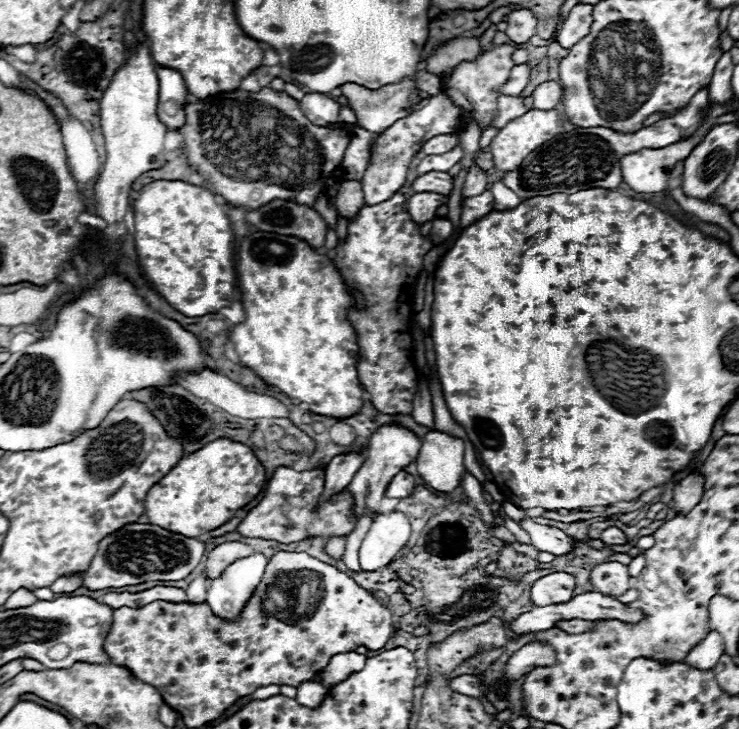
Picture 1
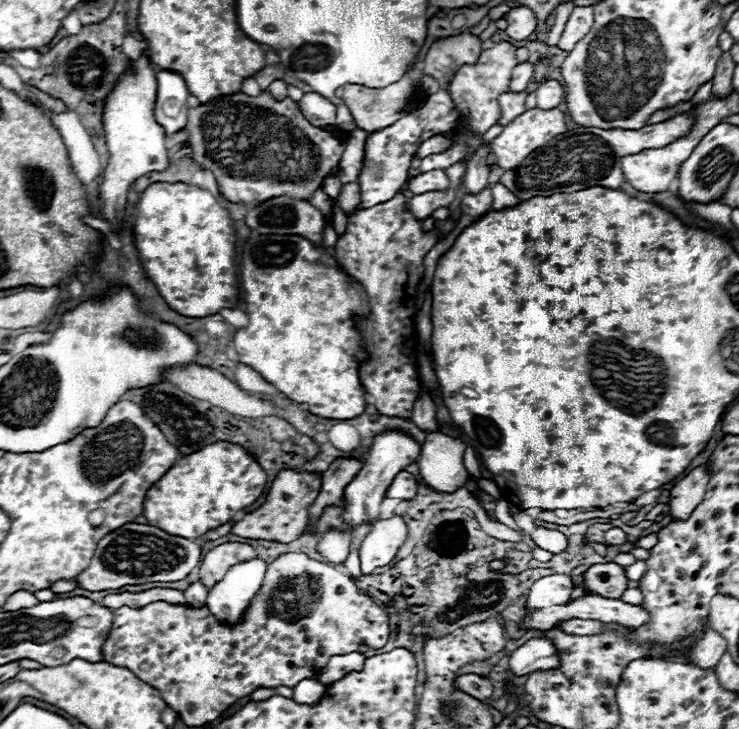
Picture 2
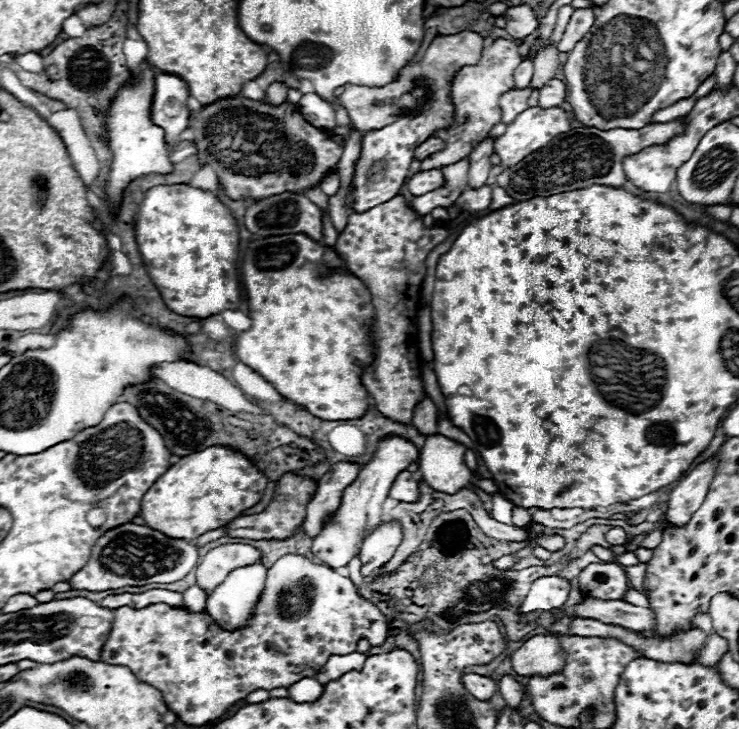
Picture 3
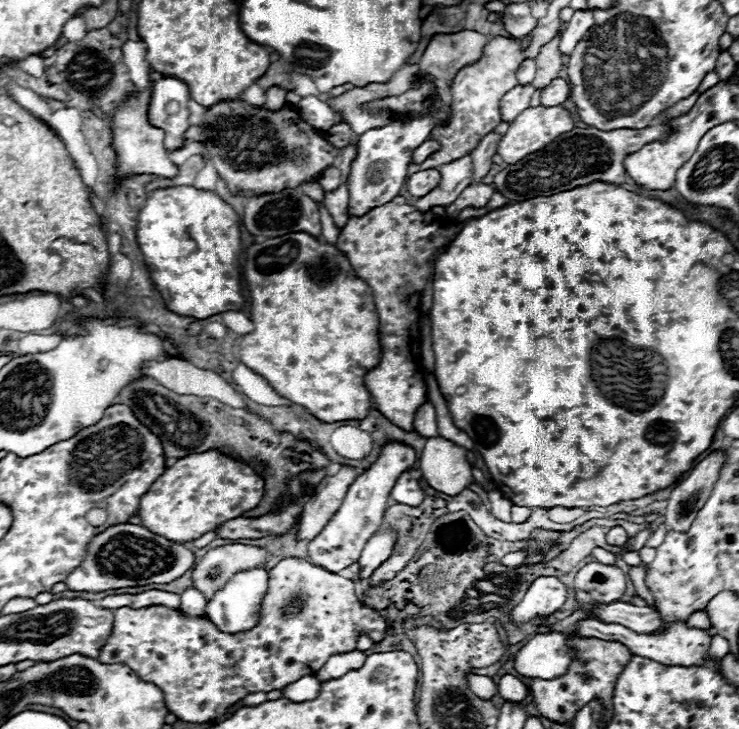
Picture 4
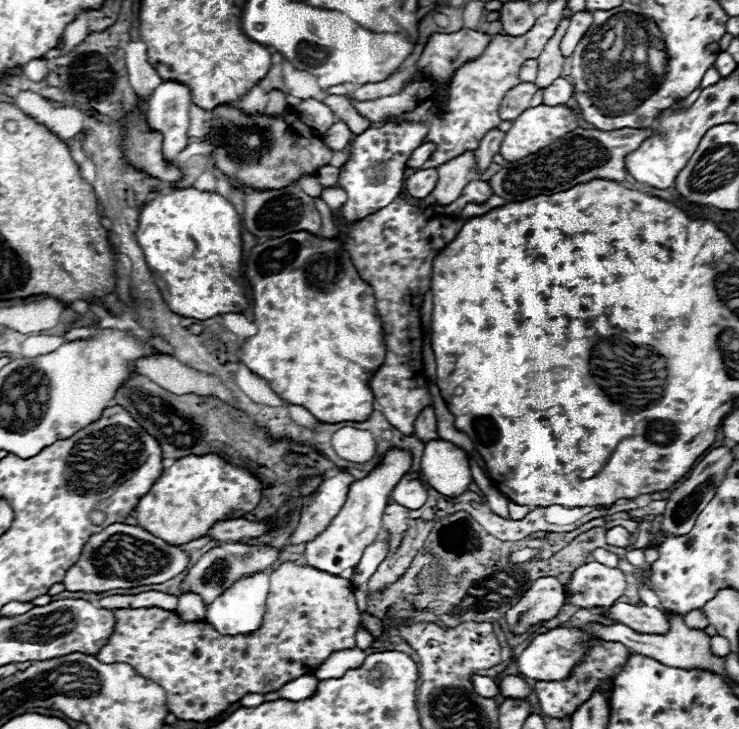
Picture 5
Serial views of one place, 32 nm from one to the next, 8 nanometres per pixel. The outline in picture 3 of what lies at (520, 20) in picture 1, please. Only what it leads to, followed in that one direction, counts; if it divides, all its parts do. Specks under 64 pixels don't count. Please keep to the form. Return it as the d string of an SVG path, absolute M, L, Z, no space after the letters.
M526 4L508 8L504 18L506 18L506 32L516 40L524 40L538 28L538 18L534 16L532 8Z

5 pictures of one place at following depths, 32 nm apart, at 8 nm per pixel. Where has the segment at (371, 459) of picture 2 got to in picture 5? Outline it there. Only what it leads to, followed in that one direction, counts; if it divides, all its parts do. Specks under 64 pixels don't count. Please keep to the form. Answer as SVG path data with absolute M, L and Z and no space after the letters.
M398 448L388 450L384 460L372 472L368 472L362 480L356 480L348 488L344 506L330 522L330 526L312 542L306 544L306 552L302 558L304 564L336 576L340 576L346 568L354 568L360 562L364 548L370 542L374 542L374 538L380 534L382 514L388 504L388 494L392 492L396 482L410 470L410 466L412 466L412 454L408 450L398 450Z

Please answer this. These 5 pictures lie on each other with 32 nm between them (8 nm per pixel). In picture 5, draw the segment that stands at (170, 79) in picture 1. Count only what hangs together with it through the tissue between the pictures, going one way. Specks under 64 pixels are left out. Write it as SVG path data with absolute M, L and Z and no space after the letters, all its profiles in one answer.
M160 82L154 90L154 94L150 96L148 100L148 106L146 106L146 122L150 128L154 130L160 130L164 134L164 156L168 160L172 160L174 166L178 166L174 162L174 156L178 152L182 152L188 144L188 124L190 124L190 118L188 118L188 108L190 108L190 90L188 86L180 84L180 82Z

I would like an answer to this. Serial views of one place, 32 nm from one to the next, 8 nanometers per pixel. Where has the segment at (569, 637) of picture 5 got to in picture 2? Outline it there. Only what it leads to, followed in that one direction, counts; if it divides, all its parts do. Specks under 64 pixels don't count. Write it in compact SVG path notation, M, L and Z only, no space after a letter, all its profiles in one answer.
M532 638L522 648L510 654L510 672L514 676L526 676L534 670L550 670L560 664L554 644L544 638Z

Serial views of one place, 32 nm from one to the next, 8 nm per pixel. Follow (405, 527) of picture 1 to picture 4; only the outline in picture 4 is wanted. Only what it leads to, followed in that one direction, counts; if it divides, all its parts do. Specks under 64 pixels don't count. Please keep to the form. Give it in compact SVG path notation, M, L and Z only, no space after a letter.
M390 528L378 530L366 544L360 554L360 578L370 578L374 570L386 562L394 550L398 534Z

